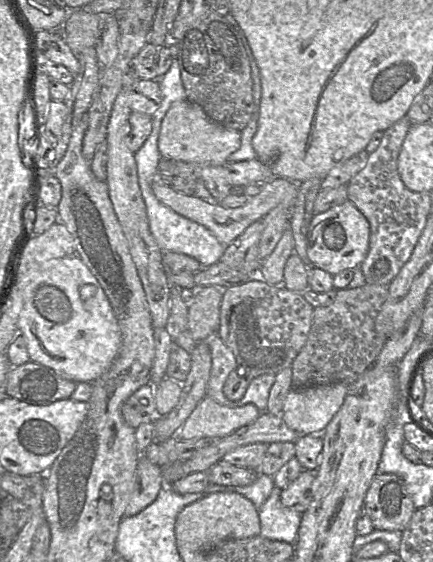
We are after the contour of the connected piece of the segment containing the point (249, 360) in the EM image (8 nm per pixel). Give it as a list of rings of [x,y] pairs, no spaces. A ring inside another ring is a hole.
[[[253,279],[226,290],[221,303],[219,336],[232,350],[237,362],[236,368],[228,375],[223,388],[229,400],[240,400],[254,378],[263,374],[276,375],[281,370],[292,366],[308,339],[314,310],[315,308],[304,298],[303,293],[271,285],[263,279]]]

